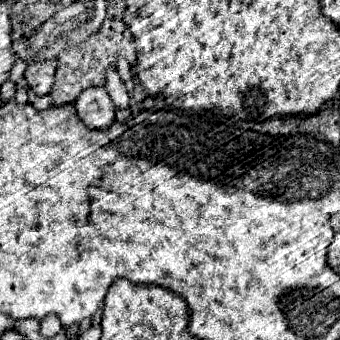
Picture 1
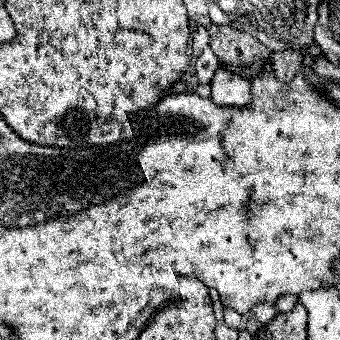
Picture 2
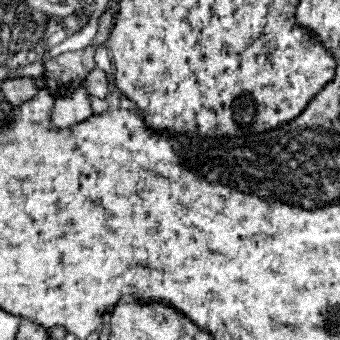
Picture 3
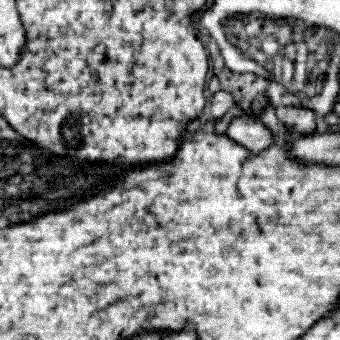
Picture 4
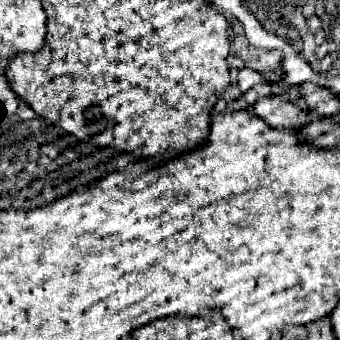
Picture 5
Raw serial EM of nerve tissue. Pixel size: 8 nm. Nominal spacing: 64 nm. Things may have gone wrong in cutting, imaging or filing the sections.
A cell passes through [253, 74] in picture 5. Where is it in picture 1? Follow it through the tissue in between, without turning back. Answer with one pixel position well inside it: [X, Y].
[116, 91]

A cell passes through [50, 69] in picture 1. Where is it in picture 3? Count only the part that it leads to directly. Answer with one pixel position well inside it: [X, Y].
[16, 92]

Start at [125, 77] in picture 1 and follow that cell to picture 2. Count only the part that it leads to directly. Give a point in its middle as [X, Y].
[200, 38]

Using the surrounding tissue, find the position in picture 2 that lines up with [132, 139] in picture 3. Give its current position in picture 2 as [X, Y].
[177, 123]

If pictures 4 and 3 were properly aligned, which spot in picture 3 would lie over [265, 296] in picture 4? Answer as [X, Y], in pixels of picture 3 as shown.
[47, 273]

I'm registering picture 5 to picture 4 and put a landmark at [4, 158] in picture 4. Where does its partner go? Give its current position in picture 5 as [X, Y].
[28, 141]

